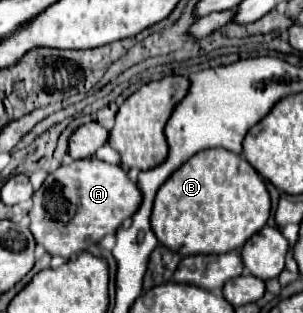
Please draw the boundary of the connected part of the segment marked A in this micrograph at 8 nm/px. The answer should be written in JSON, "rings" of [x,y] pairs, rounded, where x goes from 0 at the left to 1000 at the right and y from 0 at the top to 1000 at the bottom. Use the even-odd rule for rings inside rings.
{"rings":[[[323,502],[238,514],[165,559],[152,591],[112,617],[112,661],[99,687],[99,738],[165,815],[231,827],[277,802],[297,776],[323,776],[350,744],[376,744],[422,693],[436,693],[469,649],[469,617],[422,553],[330,514]]]}

